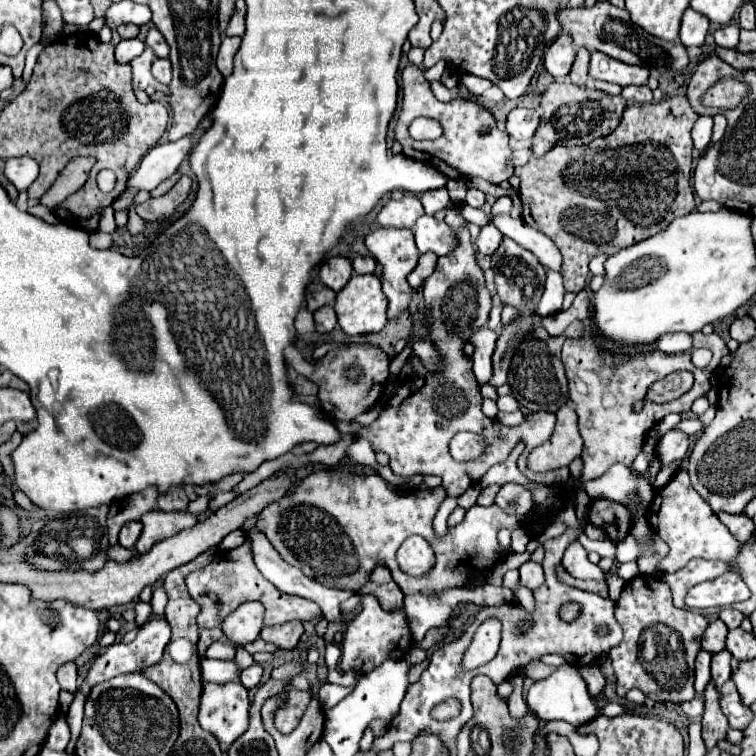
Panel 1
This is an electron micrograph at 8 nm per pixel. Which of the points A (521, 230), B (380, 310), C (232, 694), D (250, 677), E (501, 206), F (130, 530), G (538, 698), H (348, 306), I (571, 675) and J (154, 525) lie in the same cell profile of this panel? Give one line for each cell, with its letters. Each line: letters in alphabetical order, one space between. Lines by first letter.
A
B H
C
D
E
F
G I
J

